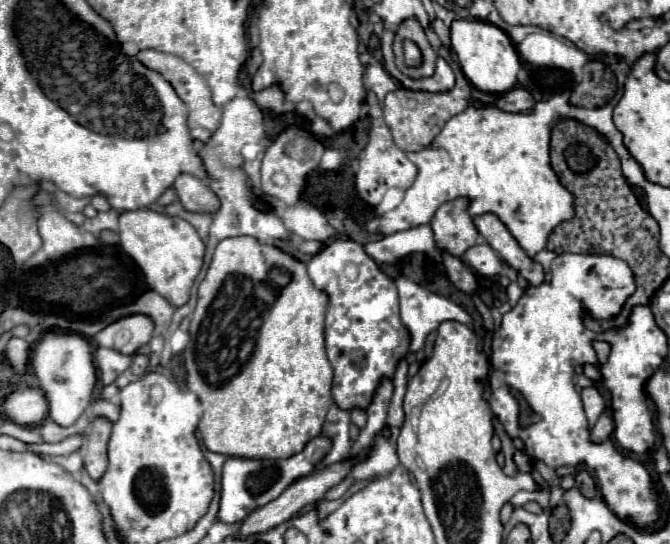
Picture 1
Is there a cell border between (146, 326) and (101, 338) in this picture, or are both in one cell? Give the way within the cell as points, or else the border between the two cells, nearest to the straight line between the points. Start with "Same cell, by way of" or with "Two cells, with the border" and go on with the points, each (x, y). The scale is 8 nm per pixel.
Same cell, by way of (113, 330)

